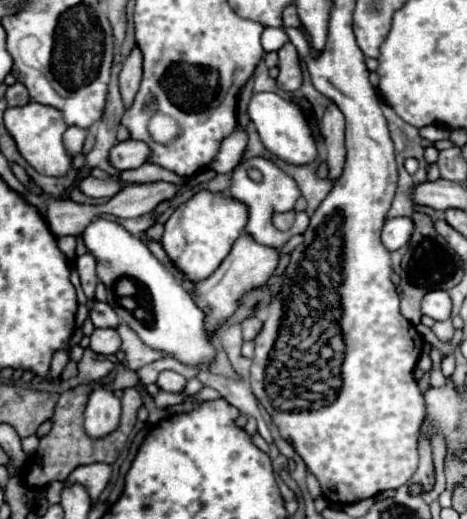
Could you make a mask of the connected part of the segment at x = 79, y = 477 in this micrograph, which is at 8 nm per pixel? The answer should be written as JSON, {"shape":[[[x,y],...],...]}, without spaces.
{"shape":[[[92,463],[92,465],[82,465],[82,467],[76,467],[68,479],[66,479],[66,485],[74,485],[74,483],[80,483],[86,487],[90,499],[96,503],[100,493],[104,491],[104,487],[108,485],[110,481],[110,465],[106,463]]]}

